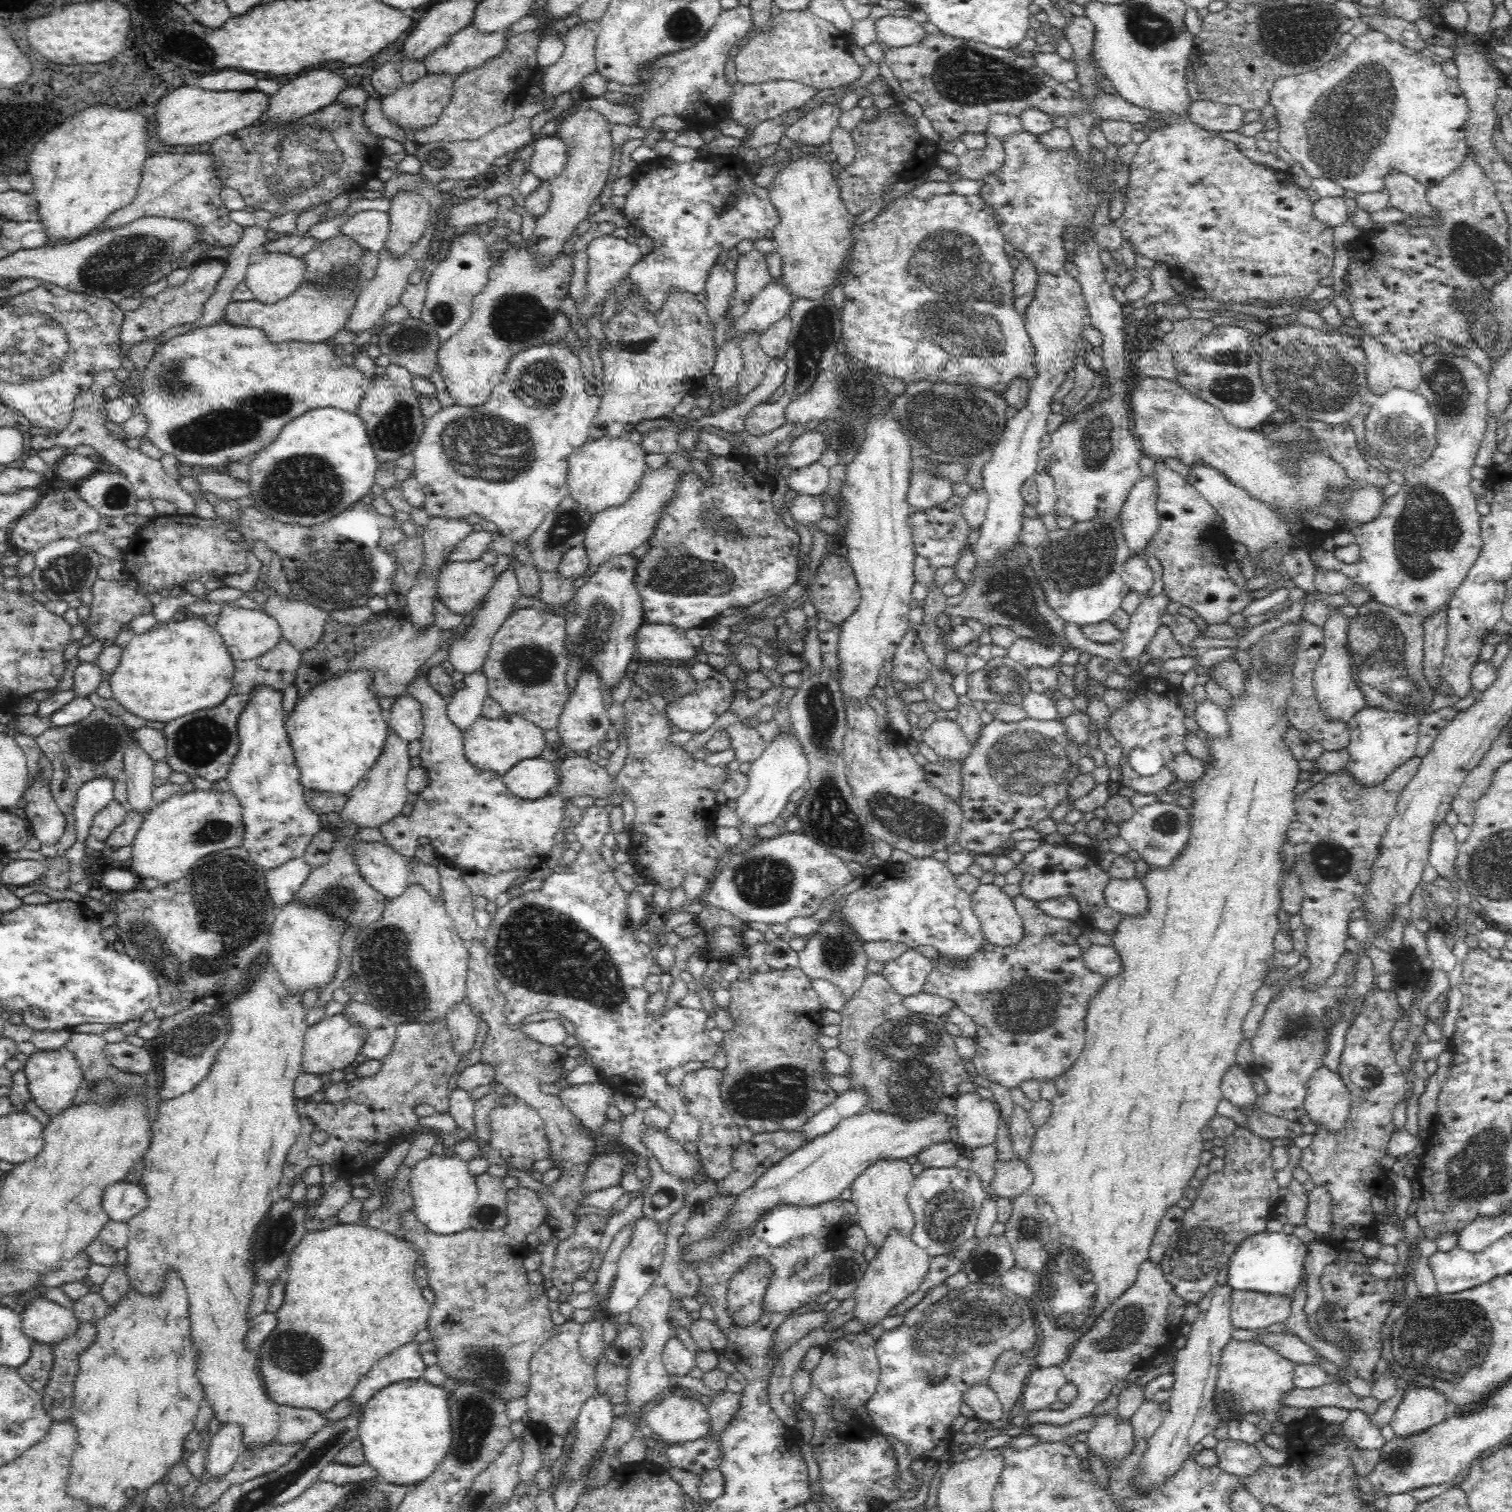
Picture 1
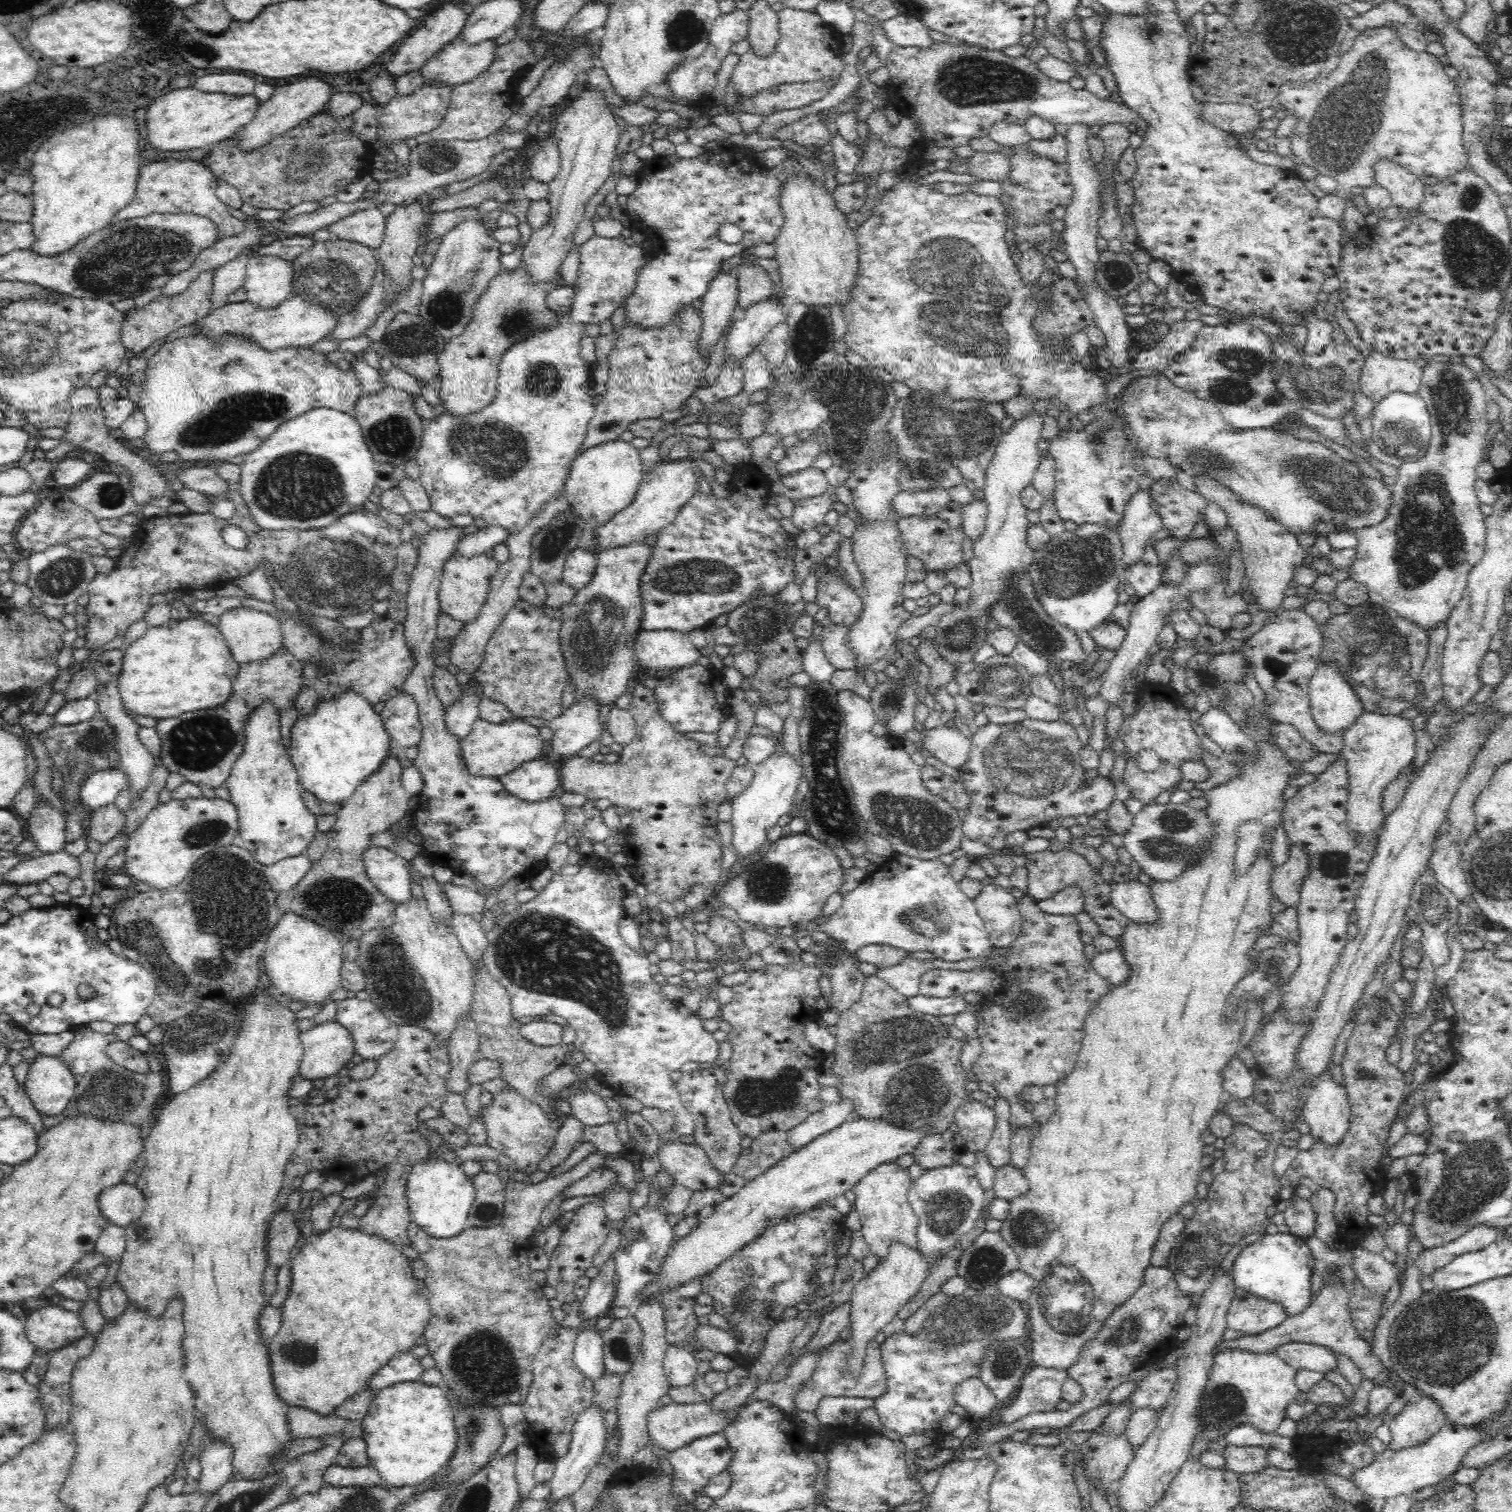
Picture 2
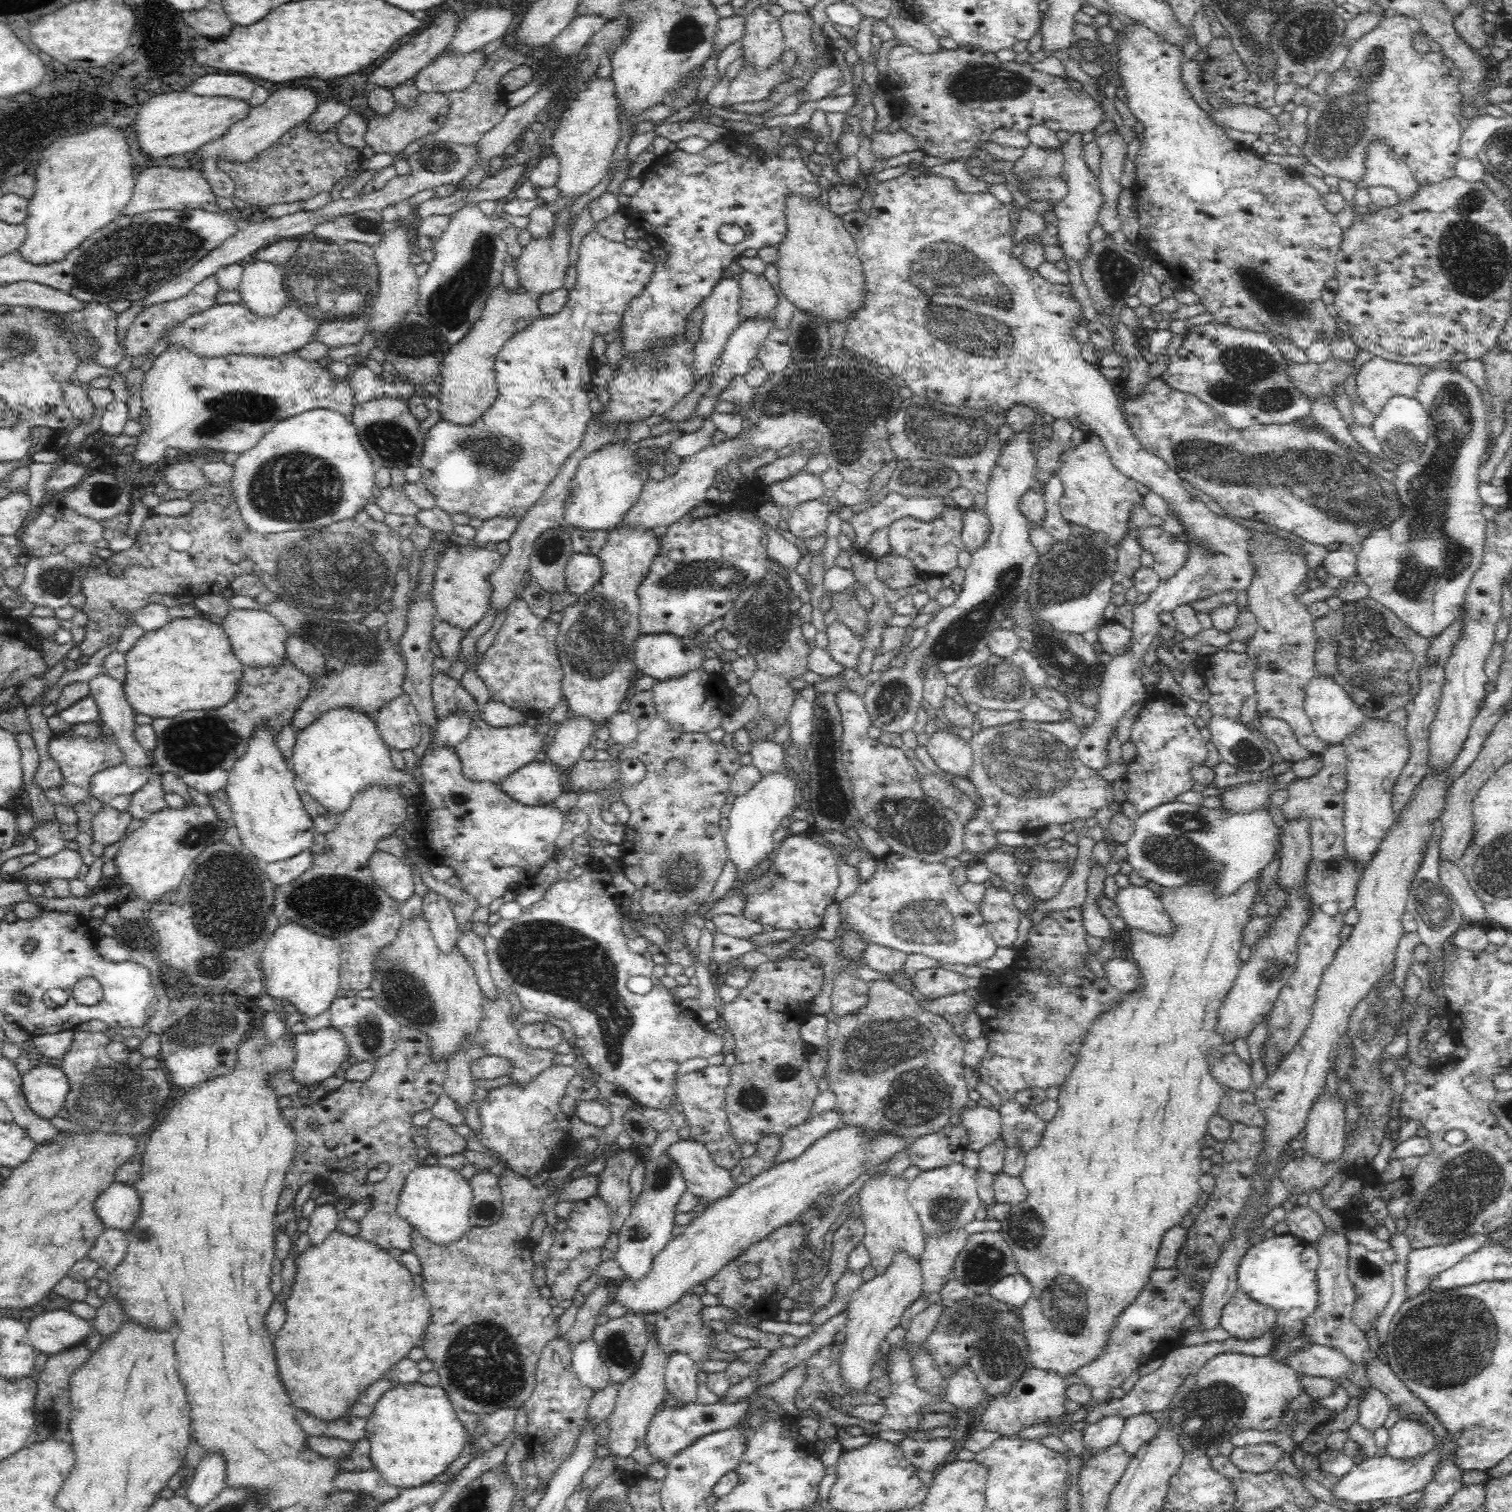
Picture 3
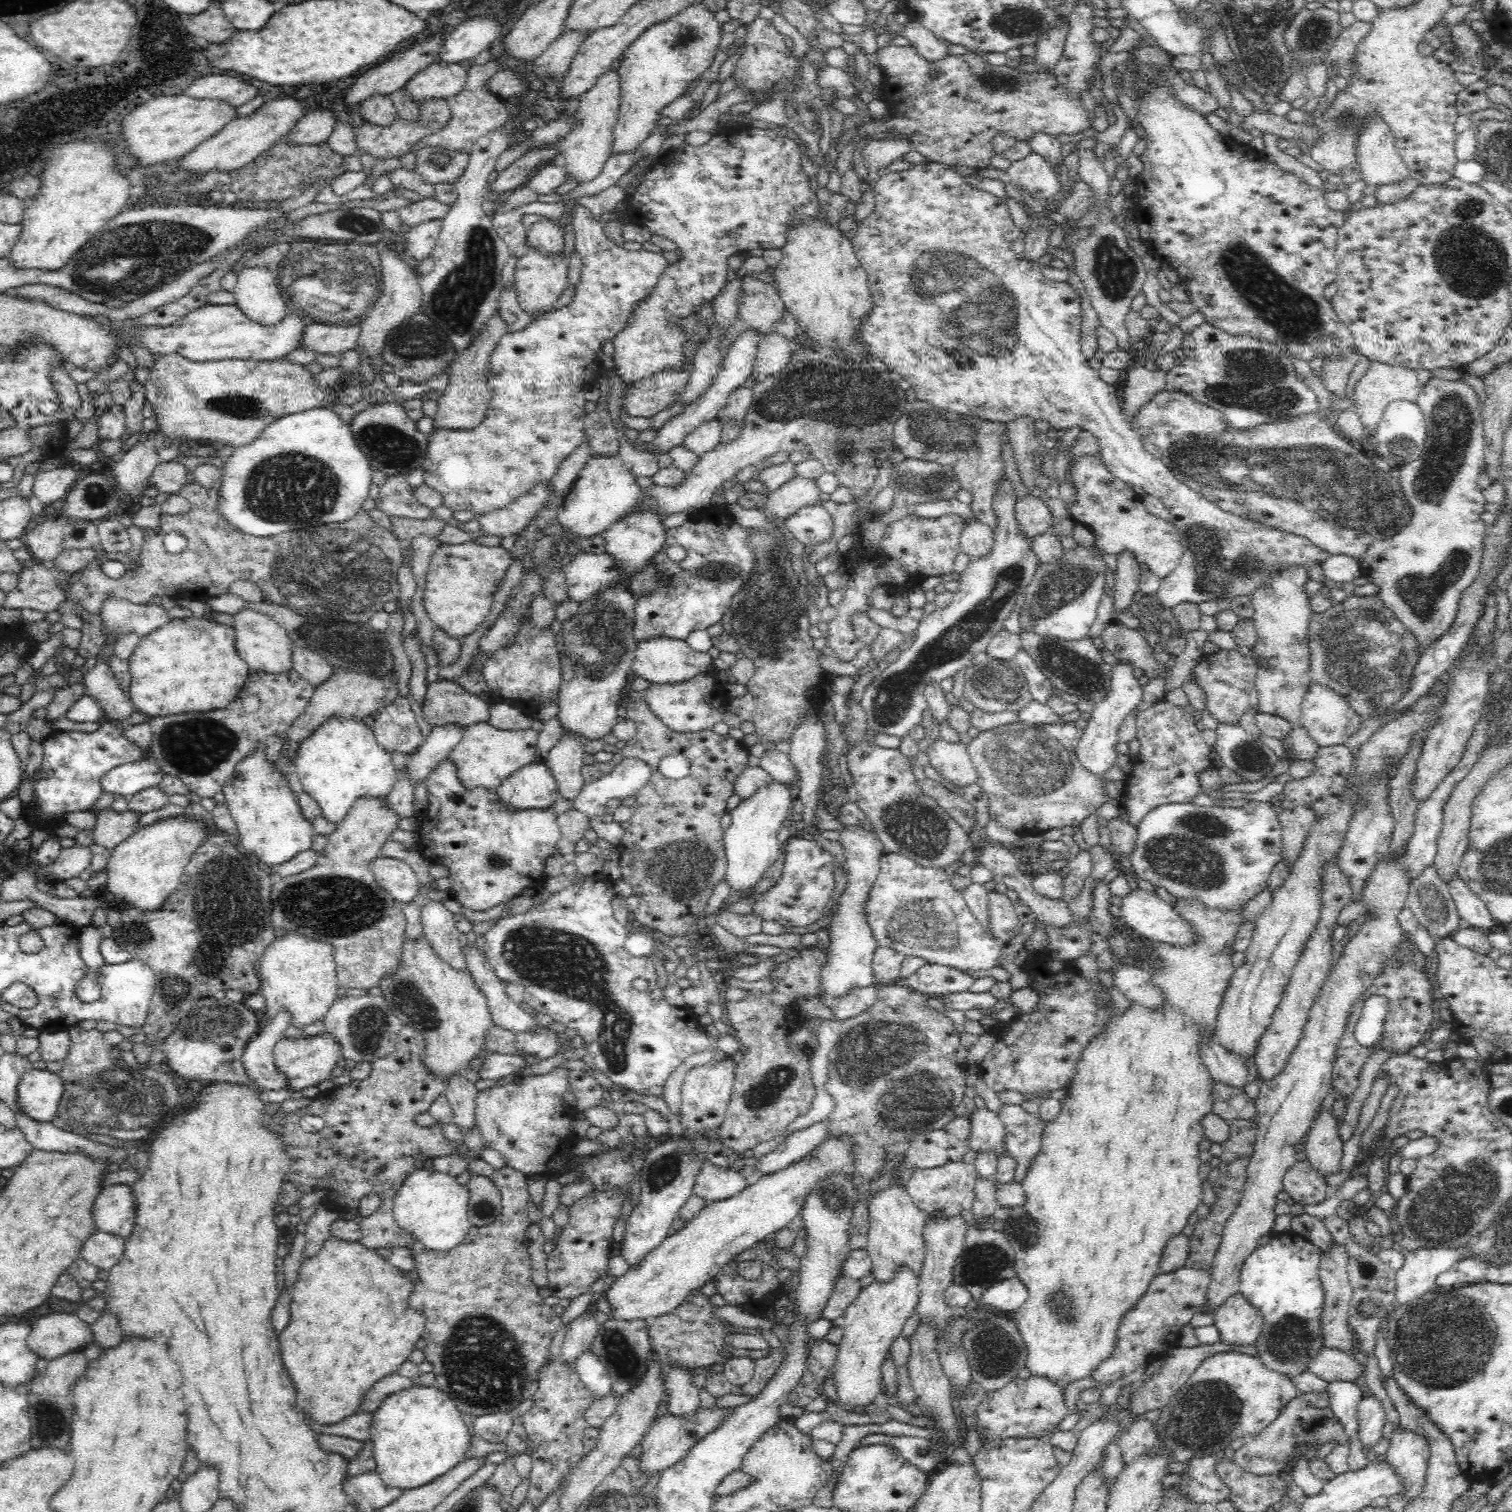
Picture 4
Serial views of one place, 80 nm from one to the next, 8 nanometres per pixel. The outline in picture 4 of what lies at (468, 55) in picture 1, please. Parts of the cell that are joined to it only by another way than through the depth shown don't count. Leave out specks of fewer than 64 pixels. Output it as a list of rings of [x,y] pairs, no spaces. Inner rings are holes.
[[[472,59],[456,64],[436,60],[415,74],[405,84],[405,90],[418,104],[427,99],[446,99],[462,92],[472,65]]]

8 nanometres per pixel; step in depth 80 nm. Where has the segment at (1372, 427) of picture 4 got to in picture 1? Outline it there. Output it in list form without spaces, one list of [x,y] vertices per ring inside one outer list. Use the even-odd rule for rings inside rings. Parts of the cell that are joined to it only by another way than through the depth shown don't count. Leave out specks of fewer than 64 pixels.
[[[1363,337],[1361,345],[1367,356],[1367,386],[1373,396],[1384,394],[1392,388],[1413,391],[1422,373],[1420,365],[1408,352],[1390,354],[1379,340]]]

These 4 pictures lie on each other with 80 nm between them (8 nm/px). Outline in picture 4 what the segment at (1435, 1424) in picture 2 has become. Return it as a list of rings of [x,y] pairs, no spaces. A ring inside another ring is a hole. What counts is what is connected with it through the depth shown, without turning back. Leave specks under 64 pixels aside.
[[[1401,1426],[1394,1428],[1389,1440],[1385,1460],[1405,1484],[1401,1494],[1413,1500],[1425,1484],[1430,1445],[1425,1436]]]

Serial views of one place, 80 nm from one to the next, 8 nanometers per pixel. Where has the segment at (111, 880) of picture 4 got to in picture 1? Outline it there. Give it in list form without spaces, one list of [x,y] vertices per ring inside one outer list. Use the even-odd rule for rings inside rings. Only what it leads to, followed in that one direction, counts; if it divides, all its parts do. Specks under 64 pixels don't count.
[[[195,789],[170,796],[145,816],[132,841],[132,868],[138,877],[156,878],[162,884],[182,878],[203,856],[243,846],[242,805],[228,790]]]

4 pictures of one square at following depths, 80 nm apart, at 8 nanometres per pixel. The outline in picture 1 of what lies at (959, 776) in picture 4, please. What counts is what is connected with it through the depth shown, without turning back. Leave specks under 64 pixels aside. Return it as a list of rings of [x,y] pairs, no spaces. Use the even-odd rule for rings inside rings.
[[[936,720],[924,730],[922,738],[929,749],[946,760],[960,760],[971,749],[960,725],[954,720]]]

